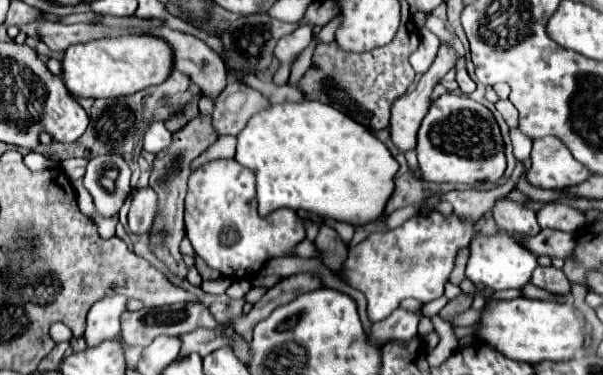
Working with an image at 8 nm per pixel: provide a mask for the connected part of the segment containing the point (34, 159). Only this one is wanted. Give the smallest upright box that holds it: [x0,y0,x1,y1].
[24,151,58,171]

